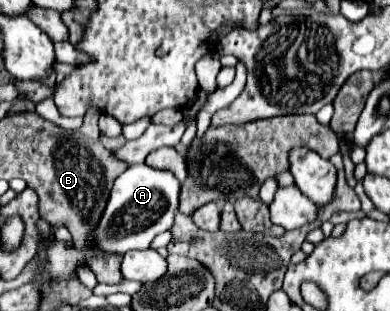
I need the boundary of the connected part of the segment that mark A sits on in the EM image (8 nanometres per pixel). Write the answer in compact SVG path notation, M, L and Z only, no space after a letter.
M145 163L131 165L115 179L109 203L95 231L95 245L101 253L125 253L129 249L149 249L155 235L171 229L175 211L179 207L181 183L167 171L153 169Z

